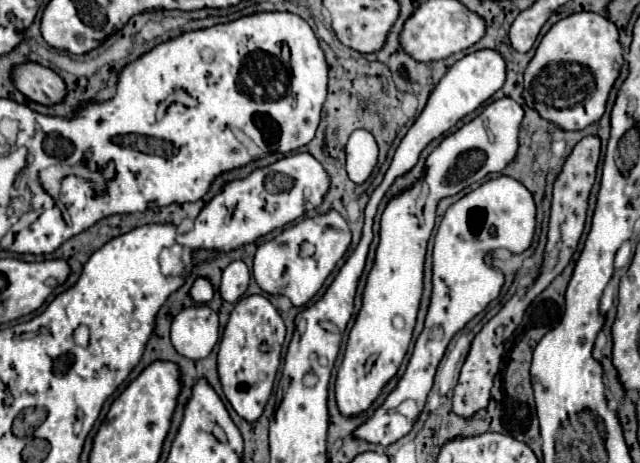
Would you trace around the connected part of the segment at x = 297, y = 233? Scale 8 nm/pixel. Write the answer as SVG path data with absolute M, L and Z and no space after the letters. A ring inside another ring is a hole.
M329 210L317 218L305 218L257 248L253 278L265 292L283 294L293 302L293 306L303 306L319 292L325 278L347 252L349 244L351 230L337 210Z

